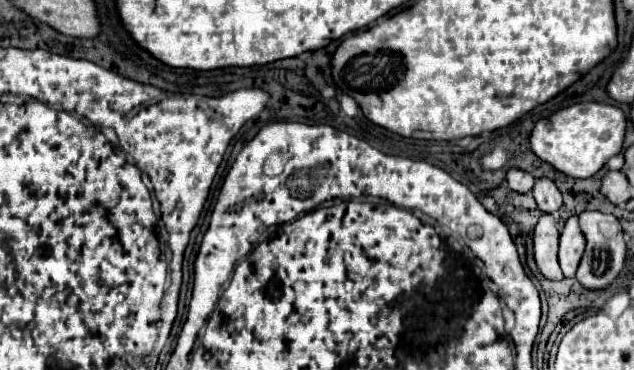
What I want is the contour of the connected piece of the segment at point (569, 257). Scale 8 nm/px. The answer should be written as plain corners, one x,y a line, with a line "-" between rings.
573,215
565,221
559,241
559,265
565,277
575,277
583,251
585,251
585,235
579,227
577,215

